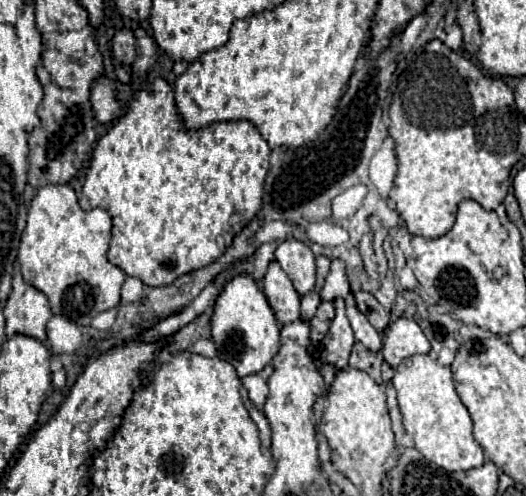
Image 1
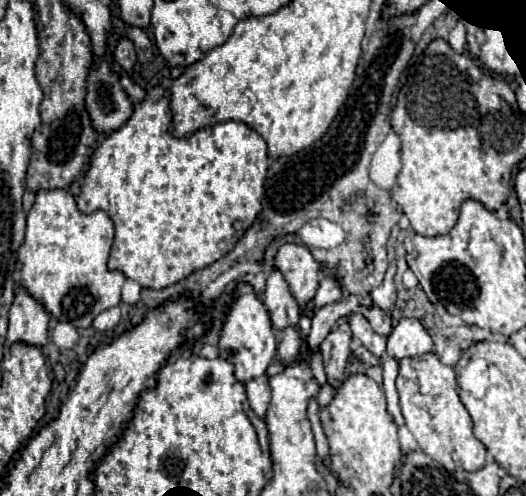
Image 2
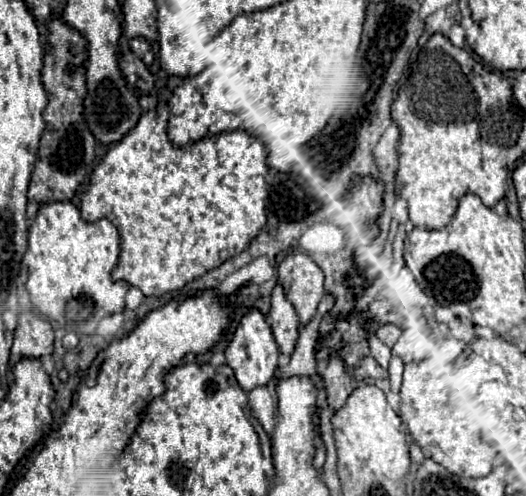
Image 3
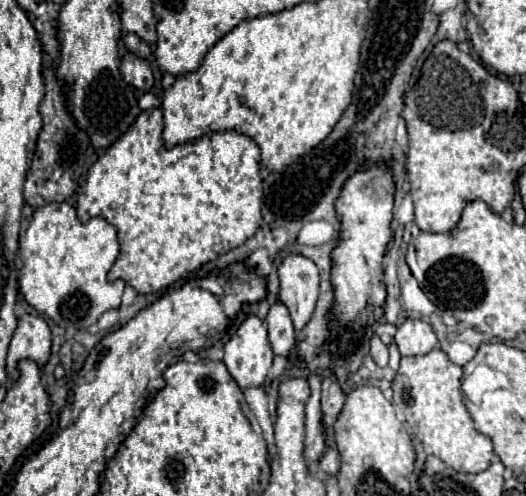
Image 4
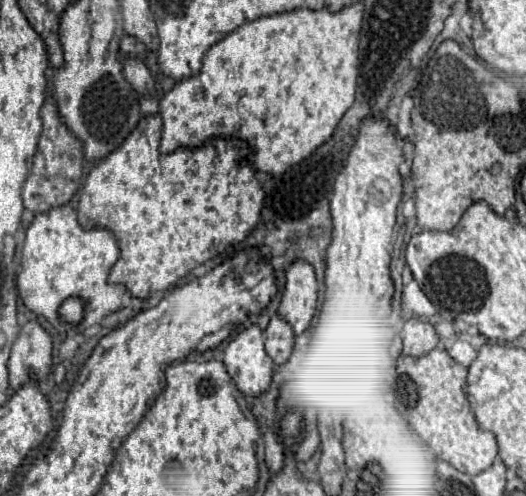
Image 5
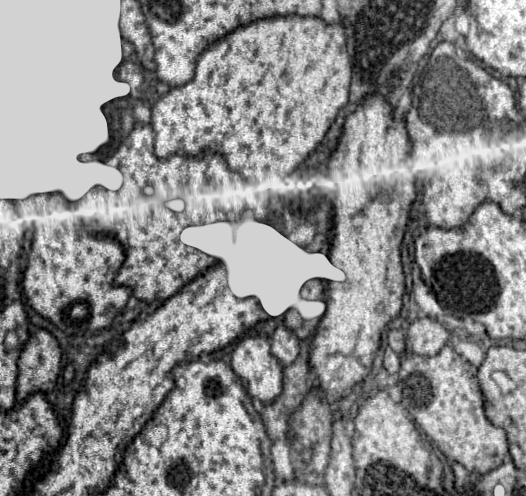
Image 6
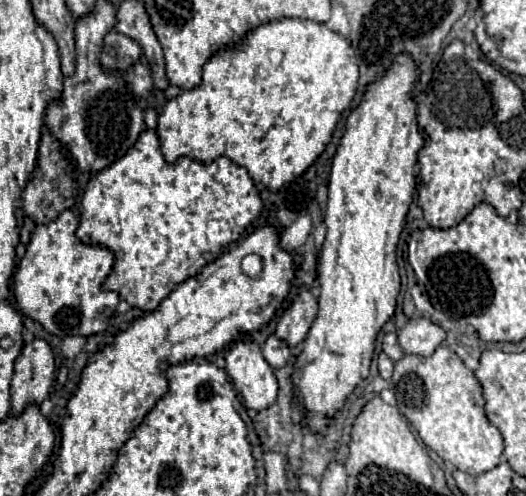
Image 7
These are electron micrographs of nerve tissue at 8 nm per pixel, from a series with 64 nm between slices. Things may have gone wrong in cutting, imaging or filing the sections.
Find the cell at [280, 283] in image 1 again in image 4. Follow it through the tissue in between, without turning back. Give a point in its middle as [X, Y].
[282, 334]

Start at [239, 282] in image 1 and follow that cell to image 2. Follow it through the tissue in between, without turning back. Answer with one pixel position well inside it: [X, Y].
[247, 340]

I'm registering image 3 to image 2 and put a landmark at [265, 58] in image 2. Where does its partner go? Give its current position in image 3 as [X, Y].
[261, 53]

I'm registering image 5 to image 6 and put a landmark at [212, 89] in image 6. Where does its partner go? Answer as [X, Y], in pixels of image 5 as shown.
[219, 88]

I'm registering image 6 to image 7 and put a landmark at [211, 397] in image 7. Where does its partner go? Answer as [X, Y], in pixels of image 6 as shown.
[218, 396]

